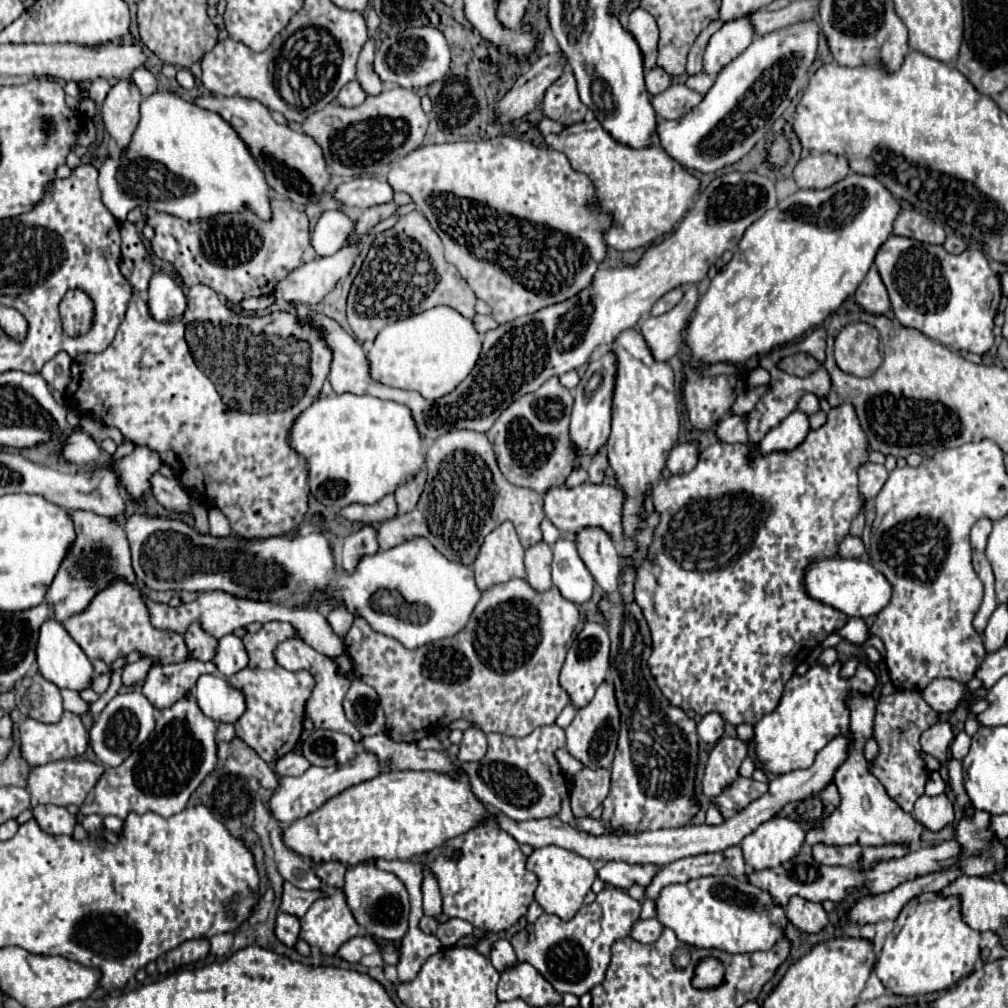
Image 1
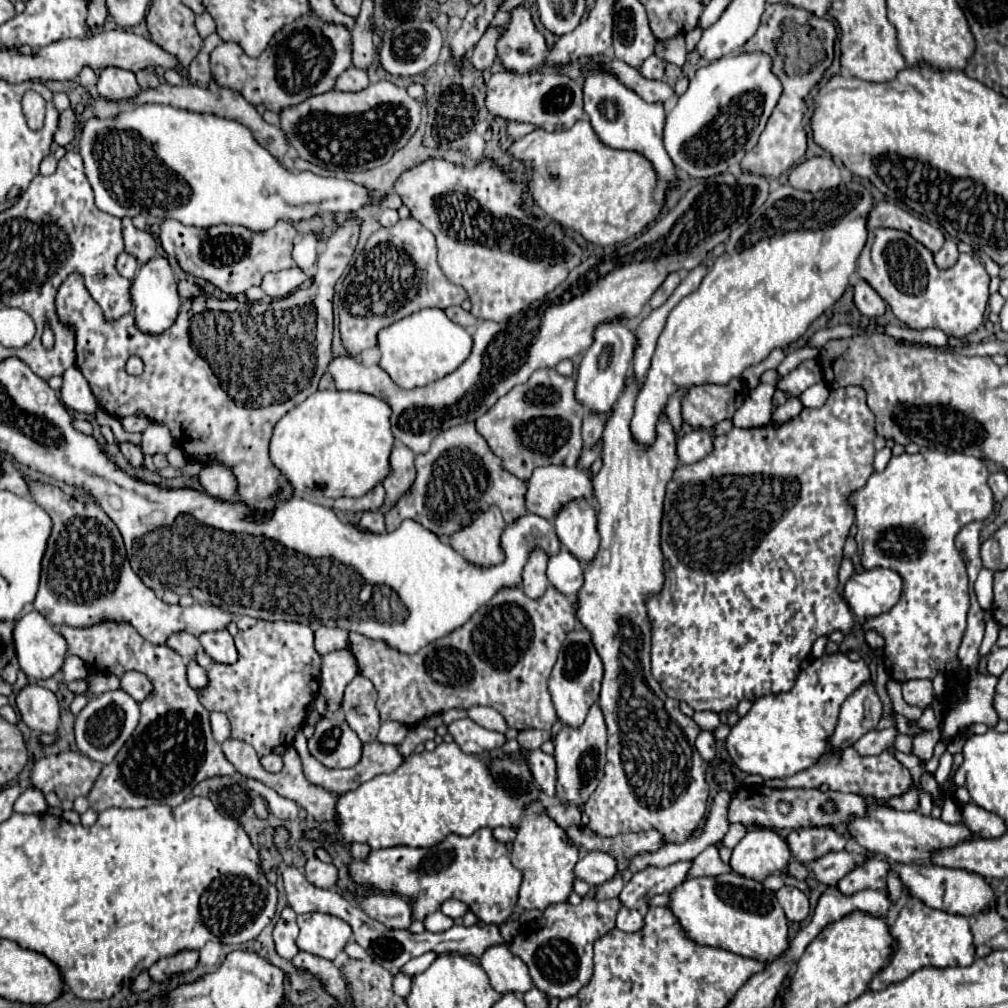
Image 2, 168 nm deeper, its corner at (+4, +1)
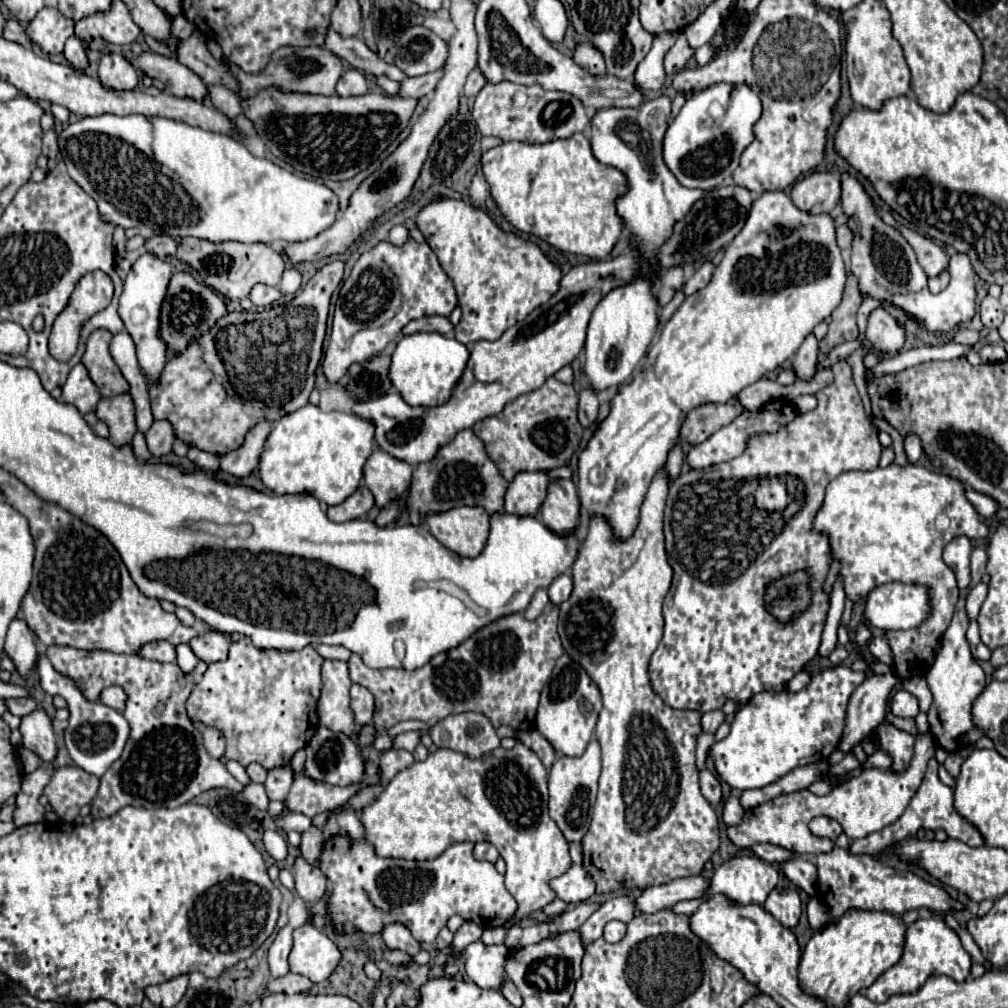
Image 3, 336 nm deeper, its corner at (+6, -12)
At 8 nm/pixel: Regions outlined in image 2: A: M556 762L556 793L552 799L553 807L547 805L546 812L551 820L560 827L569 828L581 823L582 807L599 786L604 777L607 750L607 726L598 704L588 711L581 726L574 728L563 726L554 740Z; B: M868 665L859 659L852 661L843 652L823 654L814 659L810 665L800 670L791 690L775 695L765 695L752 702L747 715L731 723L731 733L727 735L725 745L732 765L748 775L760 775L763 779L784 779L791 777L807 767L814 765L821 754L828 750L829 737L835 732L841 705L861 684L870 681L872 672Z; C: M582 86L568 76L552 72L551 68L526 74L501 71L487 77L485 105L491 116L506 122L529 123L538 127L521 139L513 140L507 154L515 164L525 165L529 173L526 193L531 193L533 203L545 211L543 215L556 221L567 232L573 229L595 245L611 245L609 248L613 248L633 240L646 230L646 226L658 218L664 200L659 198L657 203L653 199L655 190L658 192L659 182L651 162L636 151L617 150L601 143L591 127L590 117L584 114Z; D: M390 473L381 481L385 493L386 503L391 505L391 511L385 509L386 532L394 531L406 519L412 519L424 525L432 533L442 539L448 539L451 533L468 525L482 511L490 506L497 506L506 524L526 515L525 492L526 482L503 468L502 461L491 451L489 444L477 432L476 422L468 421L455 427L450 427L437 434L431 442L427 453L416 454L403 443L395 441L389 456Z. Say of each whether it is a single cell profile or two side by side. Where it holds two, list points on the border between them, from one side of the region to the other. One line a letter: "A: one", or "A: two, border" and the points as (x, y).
A: two, border (553, 803), (574, 805), (580, 809)
B: one
C: two, border (584, 115), (568, 128), (556, 129), (554, 131), (538, 128)
D: two, border (416, 454), (413, 461), (415, 470), (414, 480), (410, 487), (391, 505)

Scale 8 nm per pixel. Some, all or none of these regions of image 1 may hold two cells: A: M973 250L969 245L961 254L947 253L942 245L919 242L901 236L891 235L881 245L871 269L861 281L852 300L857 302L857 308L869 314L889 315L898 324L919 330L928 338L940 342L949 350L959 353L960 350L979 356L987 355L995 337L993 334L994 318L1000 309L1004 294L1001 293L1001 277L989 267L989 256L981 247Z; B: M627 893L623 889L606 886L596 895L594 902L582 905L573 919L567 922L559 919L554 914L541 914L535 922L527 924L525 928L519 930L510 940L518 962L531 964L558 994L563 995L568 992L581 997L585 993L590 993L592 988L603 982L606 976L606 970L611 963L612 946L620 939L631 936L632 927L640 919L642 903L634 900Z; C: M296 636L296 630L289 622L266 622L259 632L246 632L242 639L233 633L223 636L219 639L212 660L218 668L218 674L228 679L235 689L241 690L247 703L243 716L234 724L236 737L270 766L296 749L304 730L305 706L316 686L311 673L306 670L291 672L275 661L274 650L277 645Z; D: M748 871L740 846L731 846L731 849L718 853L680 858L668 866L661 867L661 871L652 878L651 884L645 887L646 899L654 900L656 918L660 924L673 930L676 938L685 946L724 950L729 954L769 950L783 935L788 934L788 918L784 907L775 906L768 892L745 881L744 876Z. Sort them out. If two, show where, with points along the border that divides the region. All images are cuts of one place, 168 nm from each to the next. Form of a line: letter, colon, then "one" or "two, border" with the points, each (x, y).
A: two, border (875, 264), (882, 283), (886, 288), (891, 313)
B: one
C: two, border (242, 639), (248, 661), (245, 667), (227, 678)
D: two, border (743, 879), (732, 875), (707, 875), (683, 882), (670, 883), (660, 890), (654, 901)

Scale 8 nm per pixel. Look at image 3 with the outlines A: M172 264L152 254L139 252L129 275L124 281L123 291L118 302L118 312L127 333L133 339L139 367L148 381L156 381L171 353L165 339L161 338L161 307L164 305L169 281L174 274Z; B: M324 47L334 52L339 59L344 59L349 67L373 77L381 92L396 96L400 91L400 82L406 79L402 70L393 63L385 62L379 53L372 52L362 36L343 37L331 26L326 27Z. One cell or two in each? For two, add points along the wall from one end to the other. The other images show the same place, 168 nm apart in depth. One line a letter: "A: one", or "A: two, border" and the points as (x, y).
A: one
B: two, border (373, 78), (377, 75), (385, 75), (399, 82)

